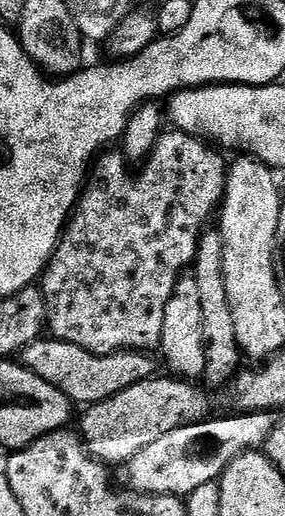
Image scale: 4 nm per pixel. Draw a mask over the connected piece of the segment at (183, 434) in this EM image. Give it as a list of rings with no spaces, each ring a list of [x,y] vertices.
[[[232,414],[221,420],[205,418],[194,424],[183,424],[142,446],[123,465],[123,483],[133,492],[151,492],[157,496],[187,498],[203,484],[212,484],[217,479],[217,469],[212,469],[212,459],[220,448],[248,450],[255,440],[263,441],[266,436],[264,424],[256,414]]]

